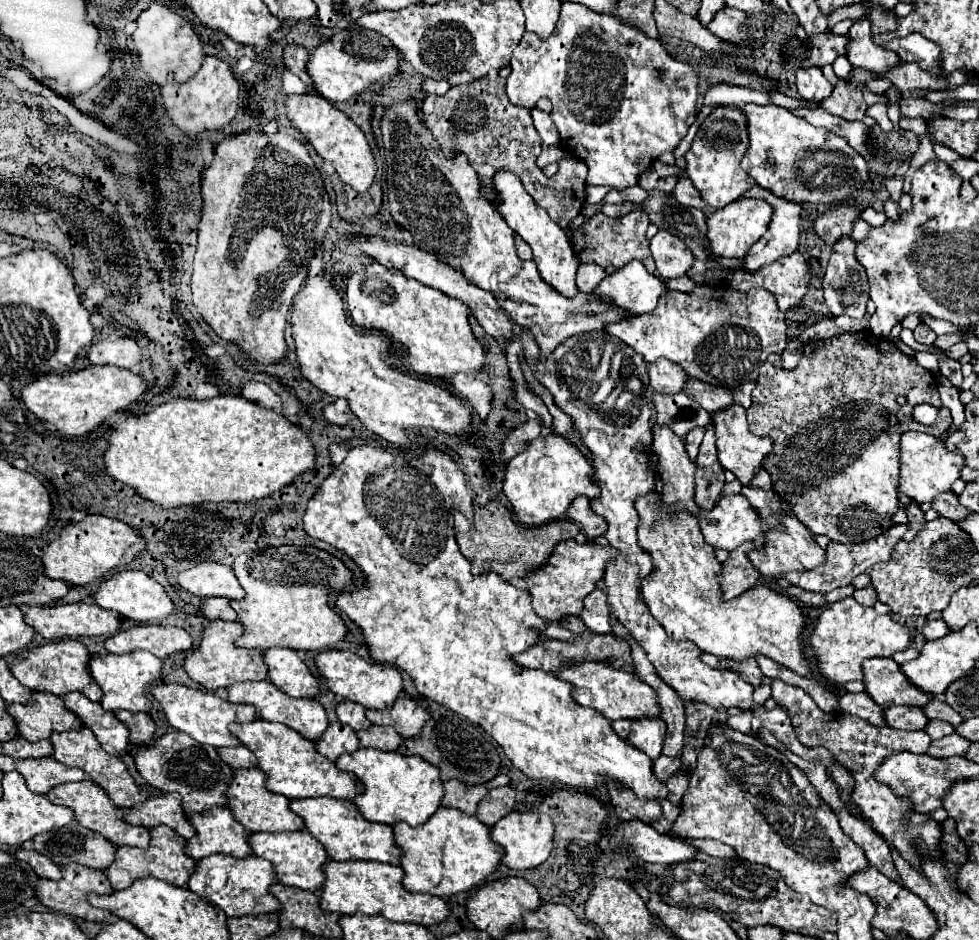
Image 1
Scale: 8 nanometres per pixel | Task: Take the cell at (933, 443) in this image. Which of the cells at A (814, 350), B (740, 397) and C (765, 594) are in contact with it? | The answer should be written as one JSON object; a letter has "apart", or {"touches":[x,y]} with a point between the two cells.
{"A":{"touches":[899,454]},"B":"apart","C":"apart"}

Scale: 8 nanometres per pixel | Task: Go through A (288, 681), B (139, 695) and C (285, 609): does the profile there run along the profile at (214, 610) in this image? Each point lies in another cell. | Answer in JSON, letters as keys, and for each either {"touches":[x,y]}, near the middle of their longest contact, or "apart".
{"A":"apart","B":"apart","C":{"touches":[232,609]}}

